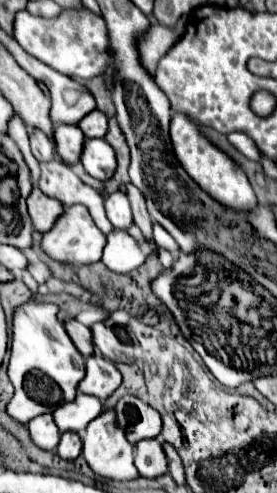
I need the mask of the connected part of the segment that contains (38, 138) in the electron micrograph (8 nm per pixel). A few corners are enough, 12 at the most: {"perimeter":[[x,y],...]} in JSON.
{"perimeter":[[39,128],[29,132],[31,152],[39,162],[53,160],[53,142]]}

